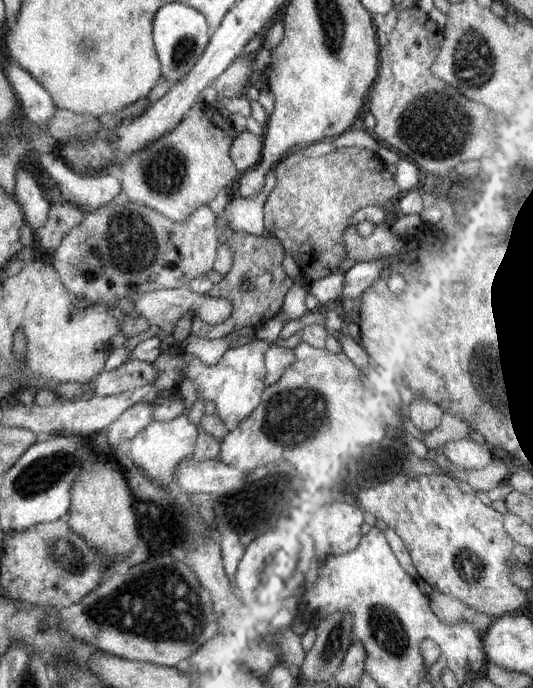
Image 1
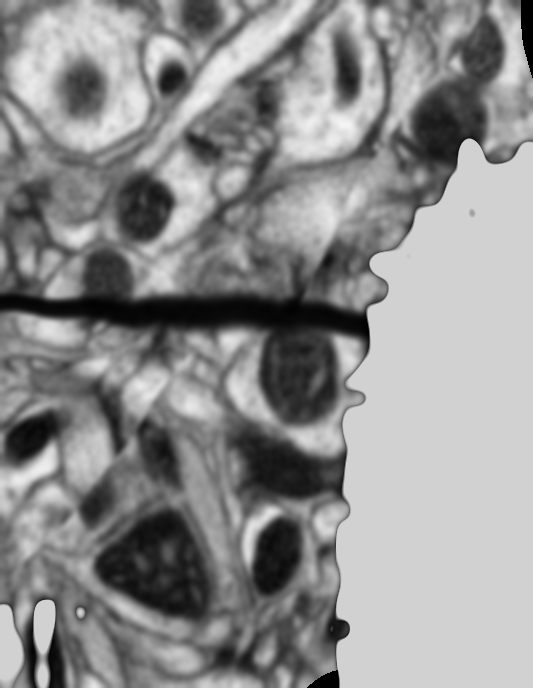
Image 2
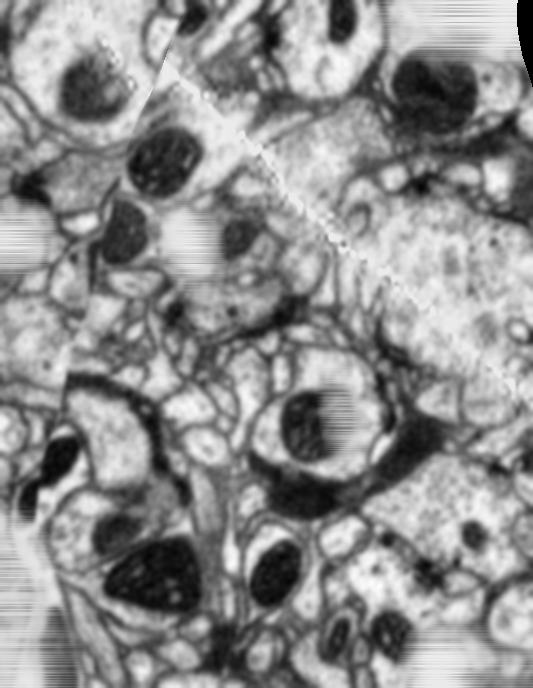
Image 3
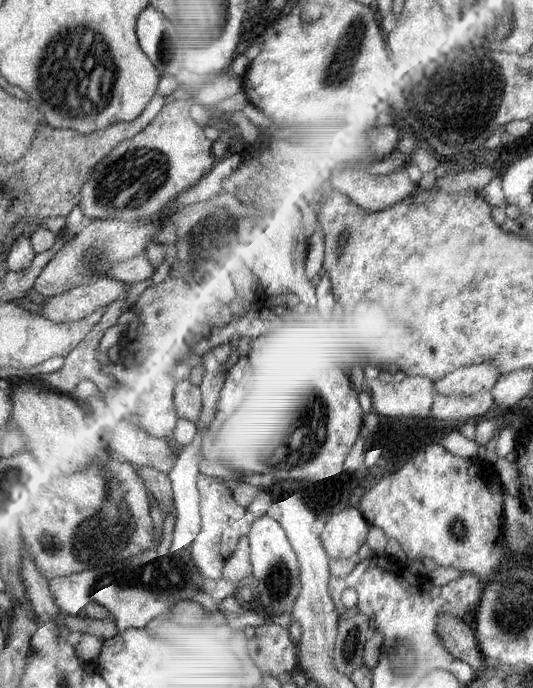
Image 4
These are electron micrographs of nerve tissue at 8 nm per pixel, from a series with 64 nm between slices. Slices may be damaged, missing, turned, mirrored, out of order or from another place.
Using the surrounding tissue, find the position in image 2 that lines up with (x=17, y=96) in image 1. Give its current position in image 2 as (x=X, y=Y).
(x=15, y=136)

